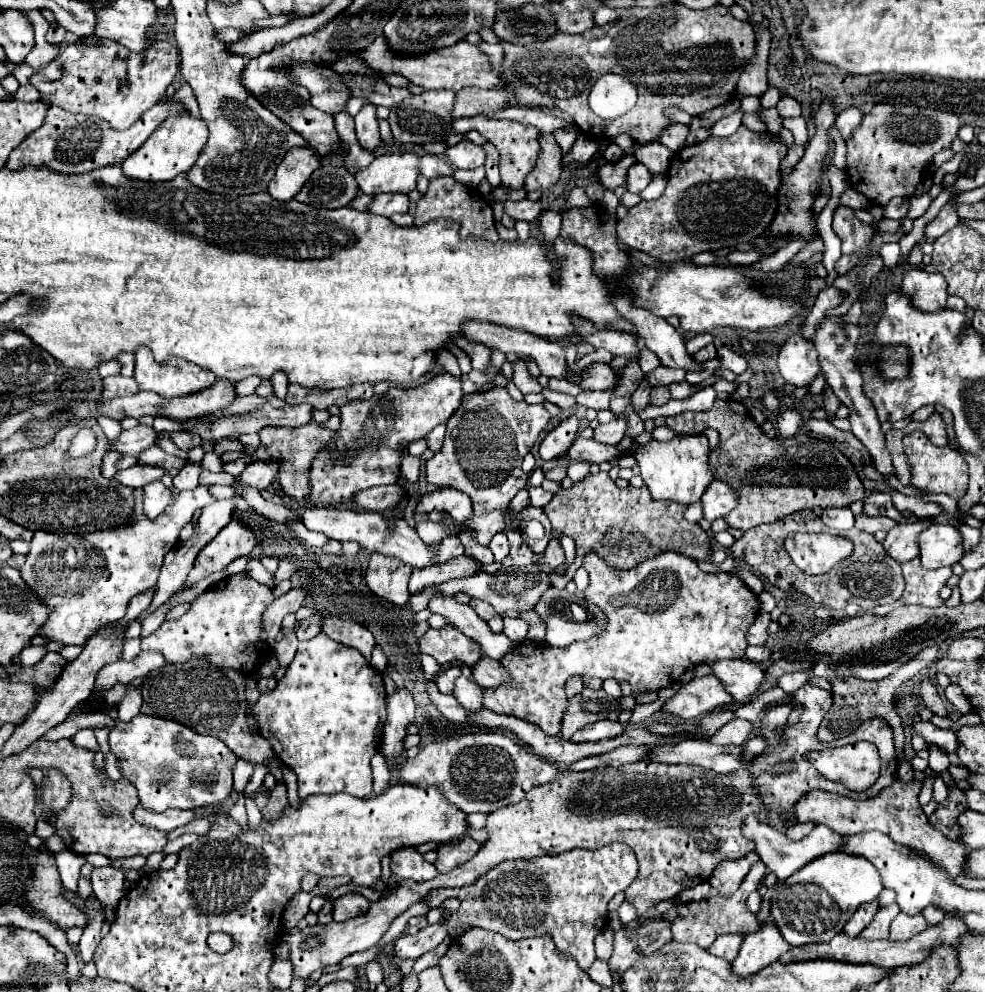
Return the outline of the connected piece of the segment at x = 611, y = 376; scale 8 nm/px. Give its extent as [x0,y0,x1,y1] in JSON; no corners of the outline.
[581,363,615,391]

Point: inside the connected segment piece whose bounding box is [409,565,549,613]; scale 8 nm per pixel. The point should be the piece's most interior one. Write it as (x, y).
(517, 589)

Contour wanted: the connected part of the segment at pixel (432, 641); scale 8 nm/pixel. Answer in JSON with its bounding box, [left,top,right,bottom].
[421,627,481,667]

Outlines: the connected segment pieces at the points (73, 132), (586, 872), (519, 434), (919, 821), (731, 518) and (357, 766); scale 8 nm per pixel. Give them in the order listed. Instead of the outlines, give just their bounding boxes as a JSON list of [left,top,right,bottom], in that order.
[[7,103,183,173],[429,843,637,969],[417,387,551,547],[795,781,967,877],[665,399,865,531],[253,633,385,799]]

